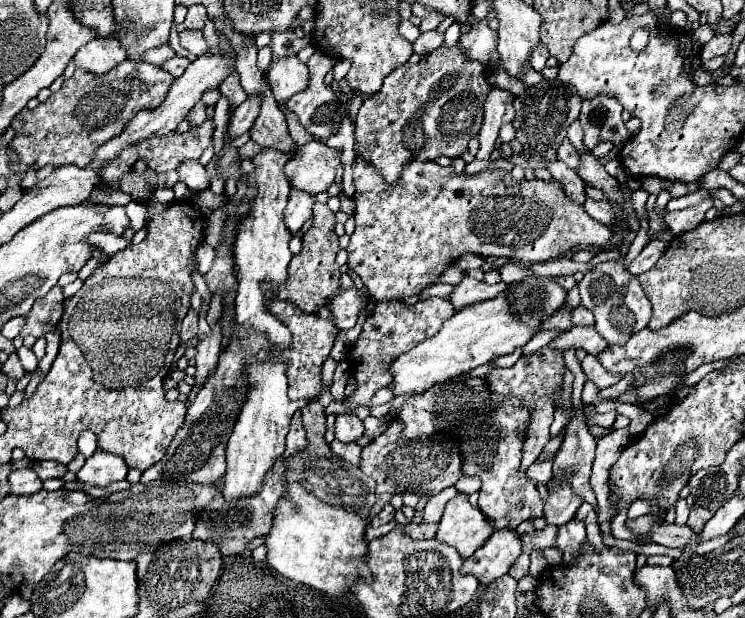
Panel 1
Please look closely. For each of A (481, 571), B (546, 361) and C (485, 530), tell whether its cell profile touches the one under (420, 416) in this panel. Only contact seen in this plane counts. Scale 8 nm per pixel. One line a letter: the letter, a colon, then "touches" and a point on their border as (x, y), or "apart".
A: touches (504, 527)
B: touches (505, 395)
C: touches (486, 518)

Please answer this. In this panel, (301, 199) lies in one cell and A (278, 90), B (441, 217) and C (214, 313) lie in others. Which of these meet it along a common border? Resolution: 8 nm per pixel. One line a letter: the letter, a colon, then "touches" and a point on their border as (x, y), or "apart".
A: apart
B: apart
C: apart

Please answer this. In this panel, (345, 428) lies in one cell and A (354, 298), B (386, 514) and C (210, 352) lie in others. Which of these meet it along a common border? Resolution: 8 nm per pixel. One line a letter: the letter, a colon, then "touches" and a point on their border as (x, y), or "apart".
A: apart
B: apart
C: apart

